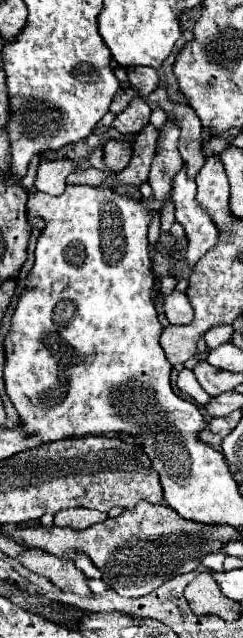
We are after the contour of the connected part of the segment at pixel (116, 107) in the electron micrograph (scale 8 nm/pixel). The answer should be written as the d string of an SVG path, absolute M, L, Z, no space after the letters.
M129 87L129 89L121 91L121 95L113 100L109 110L117 115L121 113L135 97L139 97L139 91L133 89L133 87Z

